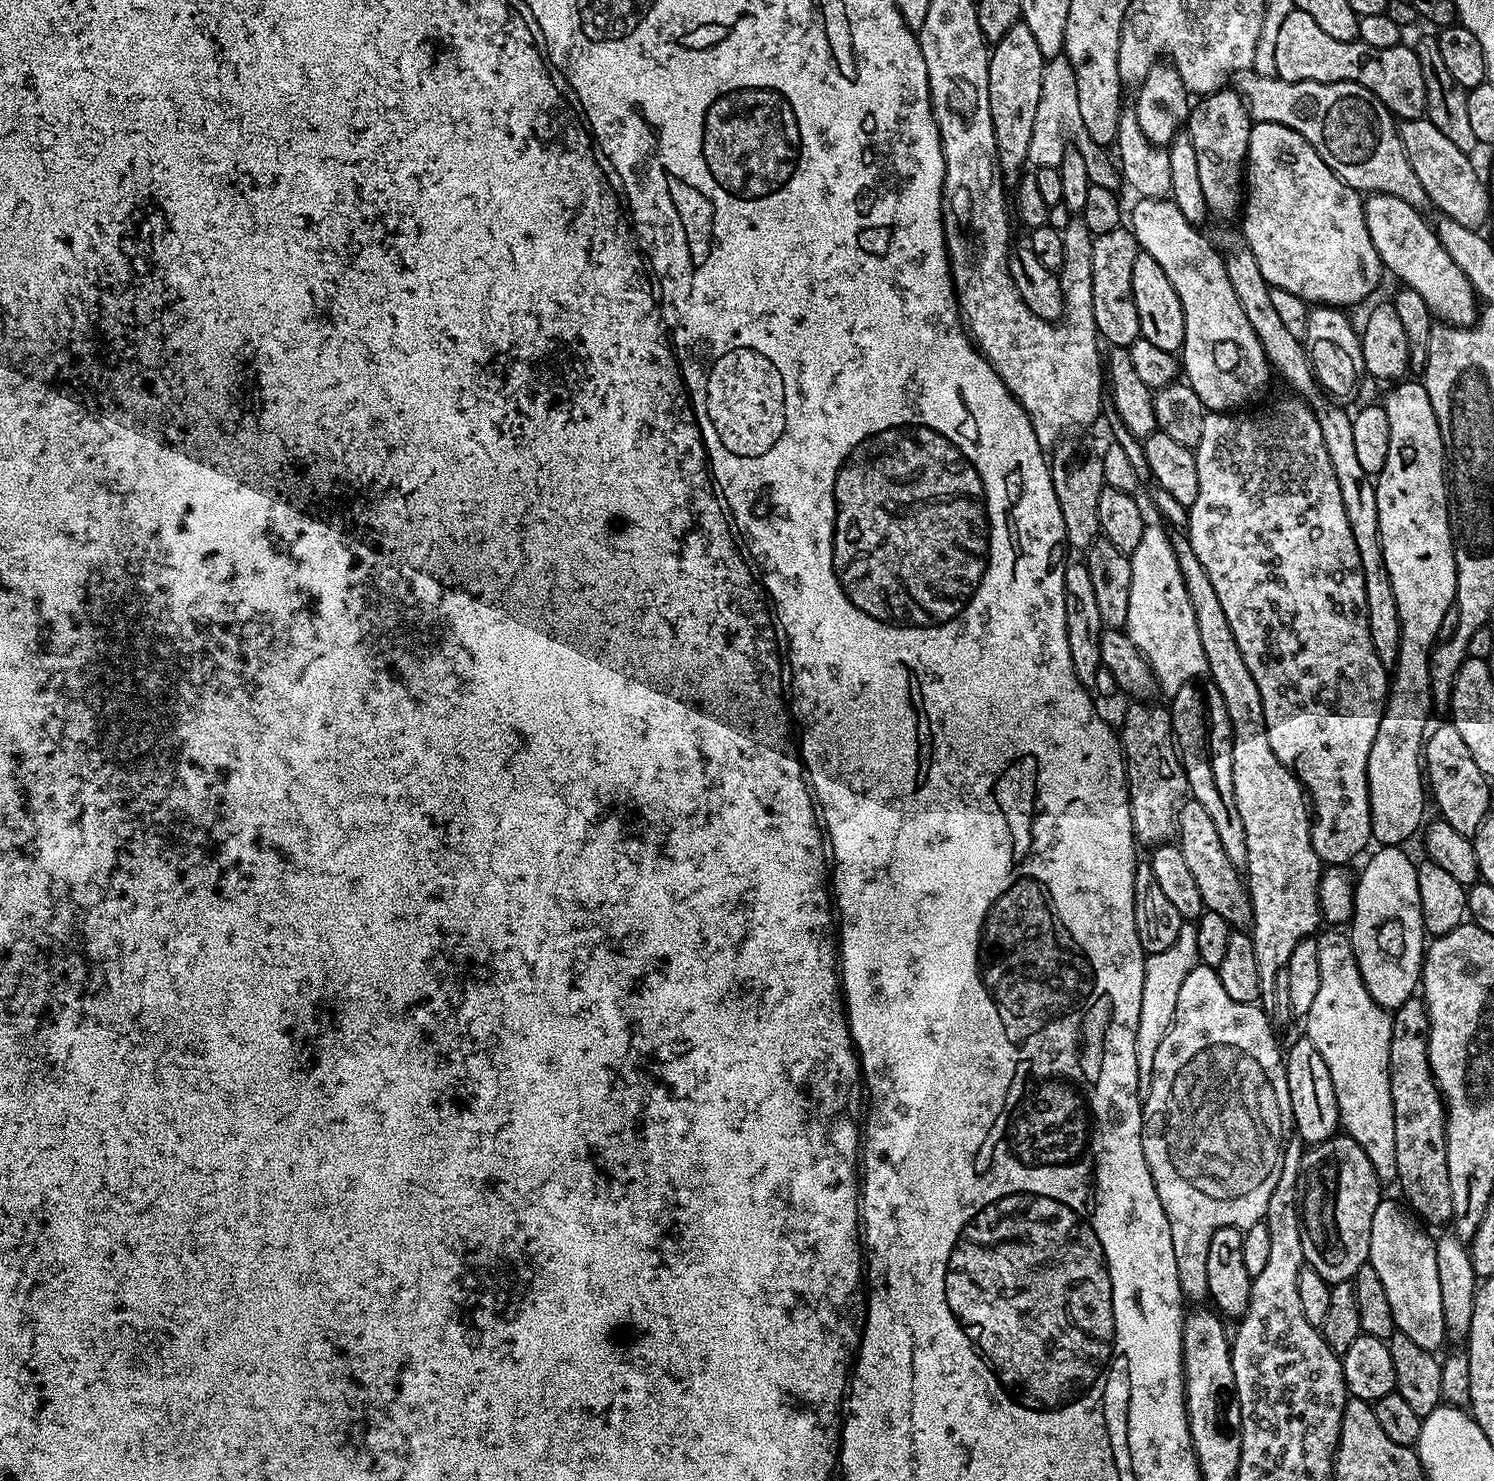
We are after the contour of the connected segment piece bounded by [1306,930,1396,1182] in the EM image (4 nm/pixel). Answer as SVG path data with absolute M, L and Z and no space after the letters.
M1340 930L1324 931L1316 940L1320 977L1314 1006L1310 1006L1306 1017L1306 1038L1314 1042L1318 1054L1326 1058L1326 1070L1330 1070L1330 1082L1334 1082L1343 1131L1366 1150L1366 1158L1370 1158L1377 1176L1388 1182L1396 1174L1394 1114L1388 1081L1392 1016L1370 998L1352 953L1351 939L1345 933L1343 936Z

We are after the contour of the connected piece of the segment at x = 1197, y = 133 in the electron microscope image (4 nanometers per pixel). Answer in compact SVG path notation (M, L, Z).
M1236 90L1209 92L1200 105L1188 113L1186 134L1194 142L1198 154L1198 178L1202 182L1202 194L1213 217L1221 216L1228 222L1242 208L1242 197L1246 192L1246 165L1248 143L1254 119L1245 103L1245 98Z

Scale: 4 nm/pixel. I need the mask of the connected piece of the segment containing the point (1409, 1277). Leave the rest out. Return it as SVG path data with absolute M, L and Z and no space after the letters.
M1381 1199L1374 1210L1368 1259L1374 1270L1378 1270L1382 1286L1386 1286L1386 1298L1390 1298L1390 1310L1397 1329L1414 1338L1418 1346L1429 1350L1439 1349L1439 1344L1446 1340L1446 1333L1433 1237L1428 1237L1394 1201Z

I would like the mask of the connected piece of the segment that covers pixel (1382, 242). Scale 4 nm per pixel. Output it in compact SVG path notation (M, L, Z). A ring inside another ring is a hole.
M1372 194L1364 200L1364 217L1370 230L1370 242L1374 242L1374 250L1378 250L1381 265L1400 276L1401 285L1418 290L1433 317L1458 328L1469 328L1478 319L1478 295L1466 274L1443 249L1435 227L1420 216L1421 209L1390 194Z

